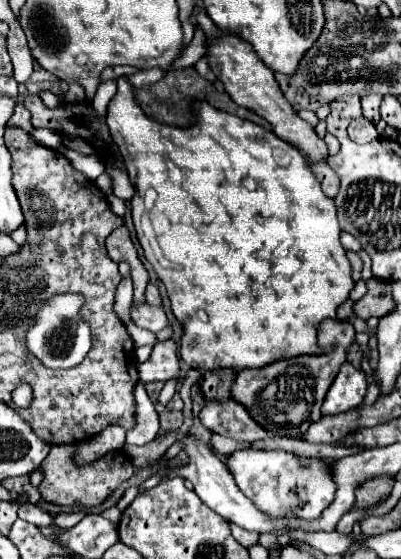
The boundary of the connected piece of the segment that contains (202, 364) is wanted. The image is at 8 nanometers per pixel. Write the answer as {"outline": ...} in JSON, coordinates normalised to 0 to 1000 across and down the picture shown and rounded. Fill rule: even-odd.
{"outline":[[[317,138],[287,141],[292,166],[272,181],[267,191],[267,224],[277,249],[287,263],[302,274],[302,284],[312,292],[312,302],[327,313],[327,324],[337,331],[337,349],[327,356],[332,374],[332,399],[342,413],[342,428],[362,449],[362,460],[392,485],[397,499],[411,506],[431,564],[456,578],[456,603],[451,603],[451,639],[466,653],[521,664],[521,660],[616,660],[616,657],[656,657],[696,639],[736,639],[736,635],[776,635],[791,631],[791,581],[815,567],[840,567],[835,553],[870,531],[870,521],[880,517],[875,499],[875,474],[860,460],[860,445],[845,435],[845,399],[840,399],[840,377],[830,367],[830,356],[810,352],[800,342],[796,324],[781,317],[771,299],[761,295],[746,270],[721,256],[686,245],[676,234],[636,224],[631,216],[601,213],[591,206],[546,199],[526,191],[516,181],[481,181],[481,202],[486,202],[486,224],[476,227],[436,227],[436,224],[406,224],[392,220],[382,209],[362,206],[347,184],[337,181],[337,156],[322,148]],[[382,338],[392,345],[392,356],[377,370],[362,363],[367,342]]]}

